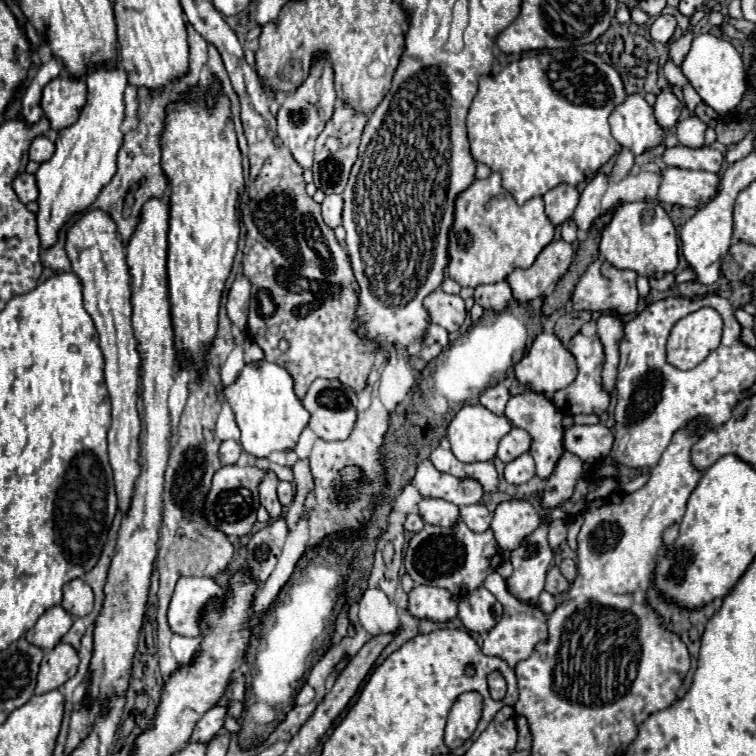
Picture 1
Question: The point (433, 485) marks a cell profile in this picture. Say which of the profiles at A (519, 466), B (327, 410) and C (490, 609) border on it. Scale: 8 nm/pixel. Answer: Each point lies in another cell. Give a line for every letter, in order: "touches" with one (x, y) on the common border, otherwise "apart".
A: apart
B: apart
C: apart

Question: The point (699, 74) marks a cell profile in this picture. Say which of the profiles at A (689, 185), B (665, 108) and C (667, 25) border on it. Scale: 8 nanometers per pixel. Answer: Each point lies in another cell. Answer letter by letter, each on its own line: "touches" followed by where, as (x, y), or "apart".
A: apart
B: apart
C: apart

